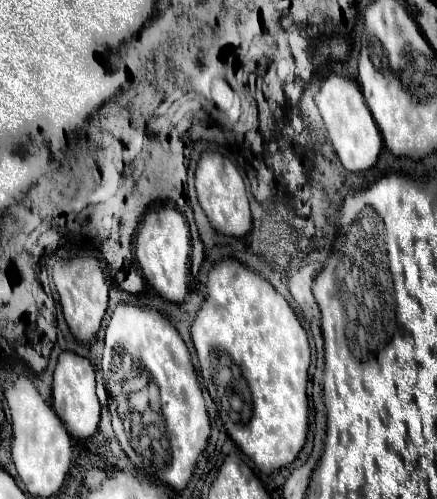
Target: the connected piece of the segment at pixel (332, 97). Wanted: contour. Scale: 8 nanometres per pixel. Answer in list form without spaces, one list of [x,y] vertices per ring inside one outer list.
[[[331,73],[321,83],[321,87],[315,95],[315,105],[325,121],[327,133],[331,137],[331,143],[333,143],[343,167],[351,173],[367,171],[377,161],[379,151],[383,147],[383,139],[381,139],[381,133],[373,121],[365,101],[363,101],[363,93],[361,93],[357,81]]]

